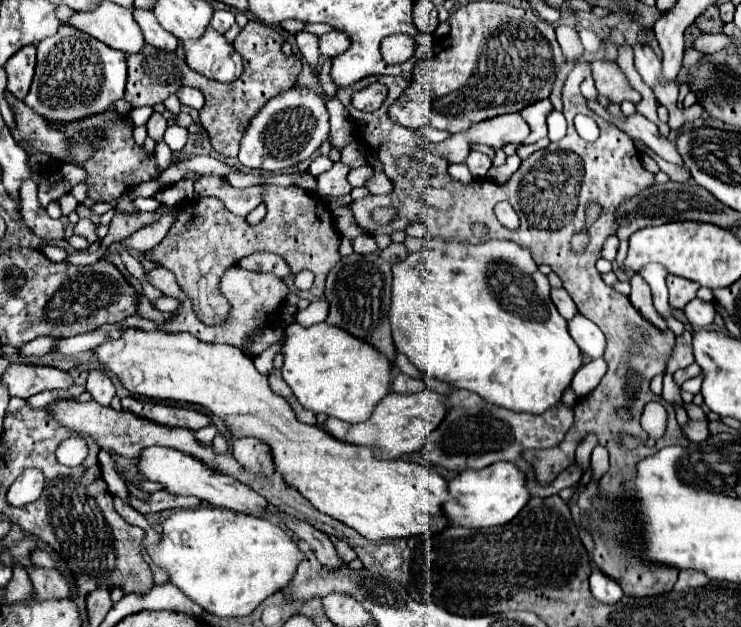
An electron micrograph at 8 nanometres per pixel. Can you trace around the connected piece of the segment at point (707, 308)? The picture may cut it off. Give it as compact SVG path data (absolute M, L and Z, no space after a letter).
M694 298L692 302L686 304L684 308L684 314L686 318L690 320L690 324L694 326L700 326L700 328L706 328L714 322L714 316L716 316L716 308L712 302L704 302L700 298Z

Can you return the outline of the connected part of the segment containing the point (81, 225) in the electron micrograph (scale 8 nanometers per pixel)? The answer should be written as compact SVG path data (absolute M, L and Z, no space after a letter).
M80 218L78 224L74 226L74 234L84 236L88 242L96 242L96 224L88 218Z

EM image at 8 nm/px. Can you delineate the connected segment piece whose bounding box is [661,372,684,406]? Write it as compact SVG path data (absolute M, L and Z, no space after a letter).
M666 372L663 381L661 396L670 403L676 403L683 406L684 401L681 398L681 388L675 382L673 382L673 375Z

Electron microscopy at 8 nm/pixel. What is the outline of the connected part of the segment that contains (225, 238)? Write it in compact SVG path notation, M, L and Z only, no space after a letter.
M264 184L262 200L268 208L268 214L256 226L248 224L246 218L226 210L222 200L218 198L200 198L196 202L180 206L160 206L154 212L116 212L110 222L108 236L104 238L104 248L108 248L114 240L130 238L142 226L150 226L160 216L172 212L176 220L170 226L166 238L152 250L146 250L144 256L146 260L162 262L162 266L176 276L180 288L192 298L194 310L204 324L220 324L226 318L230 304L220 294L220 280L230 266L238 264L240 258L250 256L254 252L272 252L282 256L288 262L292 274L300 270L314 272L316 278L312 286L312 296L322 298L326 276L340 262L338 246L342 236L334 226L330 210L322 204L322 200L316 194L304 192L298 186Z

